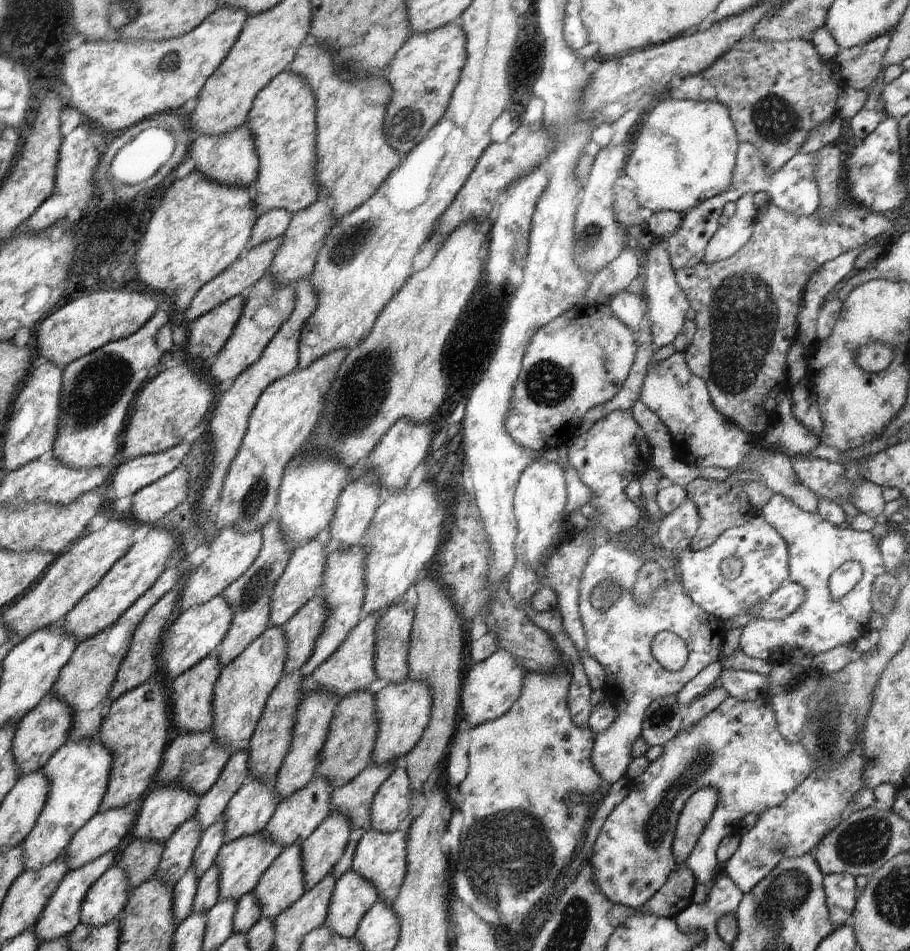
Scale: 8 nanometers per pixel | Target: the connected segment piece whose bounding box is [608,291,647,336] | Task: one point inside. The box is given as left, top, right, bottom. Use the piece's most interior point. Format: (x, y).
(629, 308)

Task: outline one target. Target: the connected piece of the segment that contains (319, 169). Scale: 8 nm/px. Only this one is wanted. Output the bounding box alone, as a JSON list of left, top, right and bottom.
[287,39,404,221]

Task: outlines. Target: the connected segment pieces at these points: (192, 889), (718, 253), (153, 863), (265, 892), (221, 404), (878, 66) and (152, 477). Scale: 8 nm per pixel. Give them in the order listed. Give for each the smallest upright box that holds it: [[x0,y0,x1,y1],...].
[[172,865,198,926],[704,193,757,264],[120,838,164,892],[255,843,306,922],[200,277,318,512],[834,32,891,91],[112,443,190,503]]

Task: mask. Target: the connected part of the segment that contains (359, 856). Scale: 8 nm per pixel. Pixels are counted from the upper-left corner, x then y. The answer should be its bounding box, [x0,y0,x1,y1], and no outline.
[352,827,409,908]

